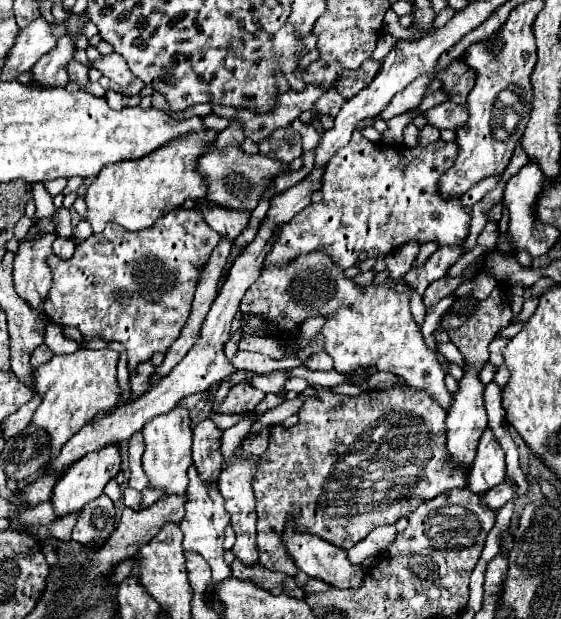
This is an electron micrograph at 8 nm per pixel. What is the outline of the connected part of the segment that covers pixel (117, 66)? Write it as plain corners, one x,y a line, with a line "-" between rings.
117,52
107,54
107,56
103,56
101,60
95,60
95,62
91,62
91,64
93,64
93,68
101,70
103,76
111,78
113,82
117,82
117,84
121,84
121,86
127,86
129,82
135,80
135,76
133,76
133,72
129,70
125,58
123,58
121,54
117,54

